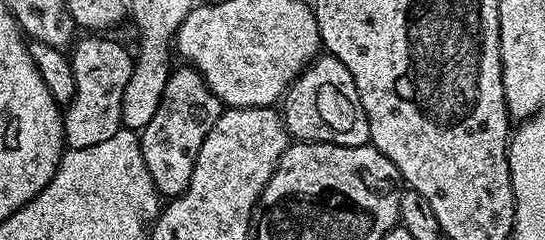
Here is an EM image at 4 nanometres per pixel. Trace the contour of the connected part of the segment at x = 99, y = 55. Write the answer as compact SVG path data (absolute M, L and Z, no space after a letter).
M83 35L83 38L81 37L74 42L69 53L75 80L75 94L63 113L63 140L67 149L93 147L97 143L102 143L104 139L110 139L113 135L117 135L117 131L122 126L122 95L125 92L126 83L129 82L132 69L132 50L127 50L121 42L110 41L107 38L110 36L107 35Z

